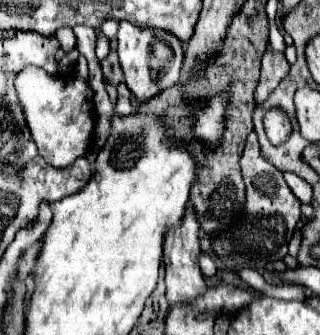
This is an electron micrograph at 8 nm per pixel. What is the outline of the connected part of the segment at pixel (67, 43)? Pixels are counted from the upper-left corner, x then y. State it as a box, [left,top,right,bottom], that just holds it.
[56,27,76,53]

